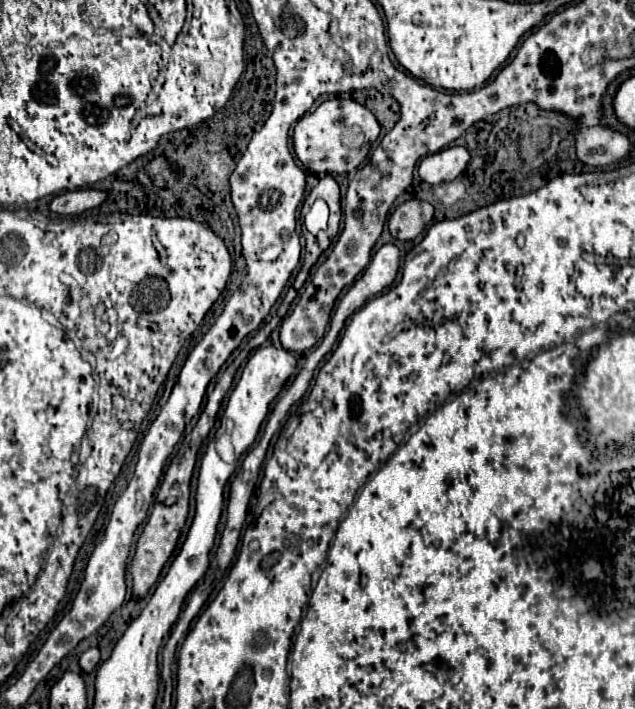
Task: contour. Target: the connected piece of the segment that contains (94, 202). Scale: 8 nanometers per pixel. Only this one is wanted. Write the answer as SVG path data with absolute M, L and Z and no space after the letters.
M74 190L74 192L62 192L58 194L52 204L50 210L62 216L74 216L74 214L82 214L84 210L96 208L106 200L106 192L102 190Z

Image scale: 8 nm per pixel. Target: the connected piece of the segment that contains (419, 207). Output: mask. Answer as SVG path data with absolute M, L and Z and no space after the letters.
M416 198L408 200L392 212L388 220L390 234L398 240L414 240L430 224L432 214L434 214L432 204L416 200Z

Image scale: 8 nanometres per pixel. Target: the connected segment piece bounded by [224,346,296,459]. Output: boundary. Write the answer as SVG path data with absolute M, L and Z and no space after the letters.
M262 346L248 358L248 362L242 370L242 376L240 376L236 388L232 390L228 404L224 408L224 418L230 418L234 422L230 436L237 459L256 440L256 434L268 414L270 402L278 396L278 392L284 388L286 380L294 374L294 370L296 370L296 358L290 352L286 352L284 348Z

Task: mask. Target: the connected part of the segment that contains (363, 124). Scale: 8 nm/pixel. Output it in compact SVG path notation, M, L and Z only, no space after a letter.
M350 98L324 100L314 112L304 114L294 126L294 152L298 160L314 174L350 174L366 160L372 142L380 134L376 116Z

